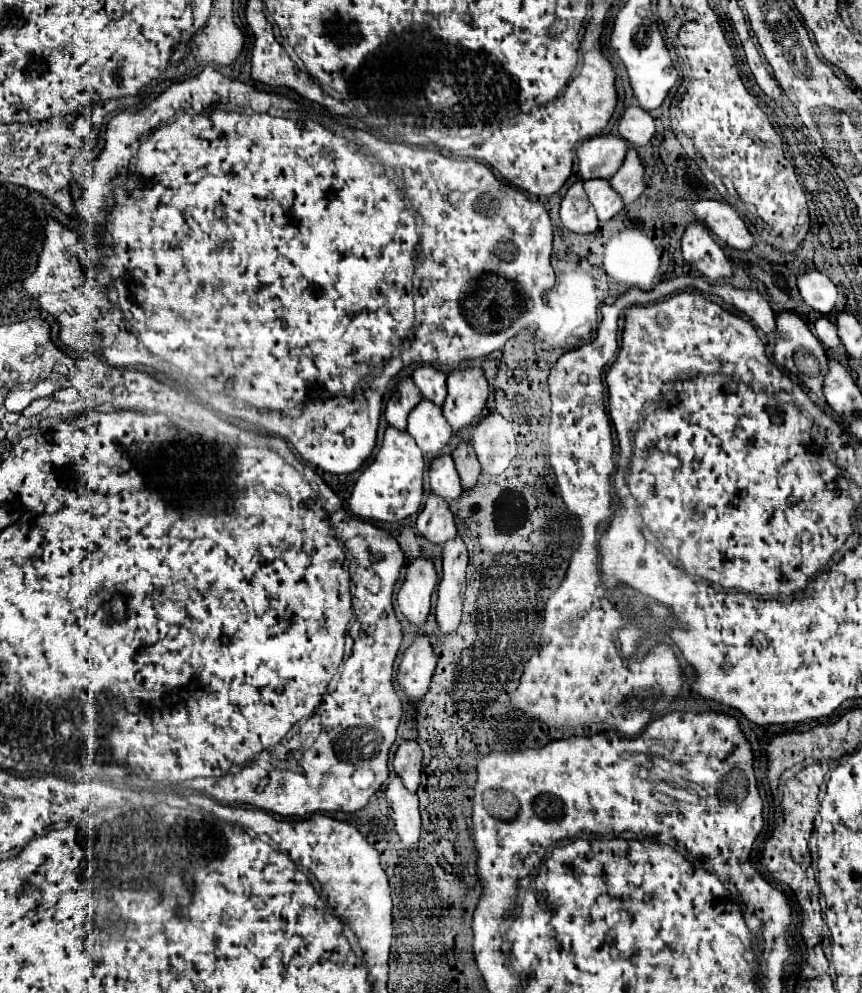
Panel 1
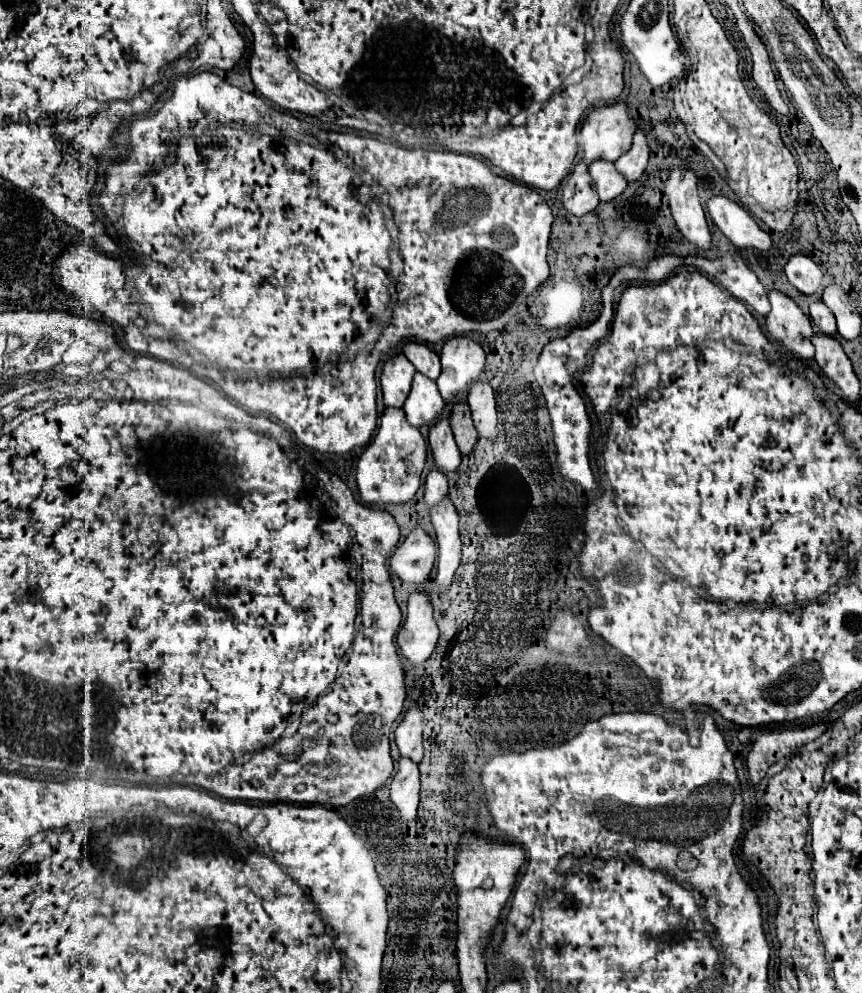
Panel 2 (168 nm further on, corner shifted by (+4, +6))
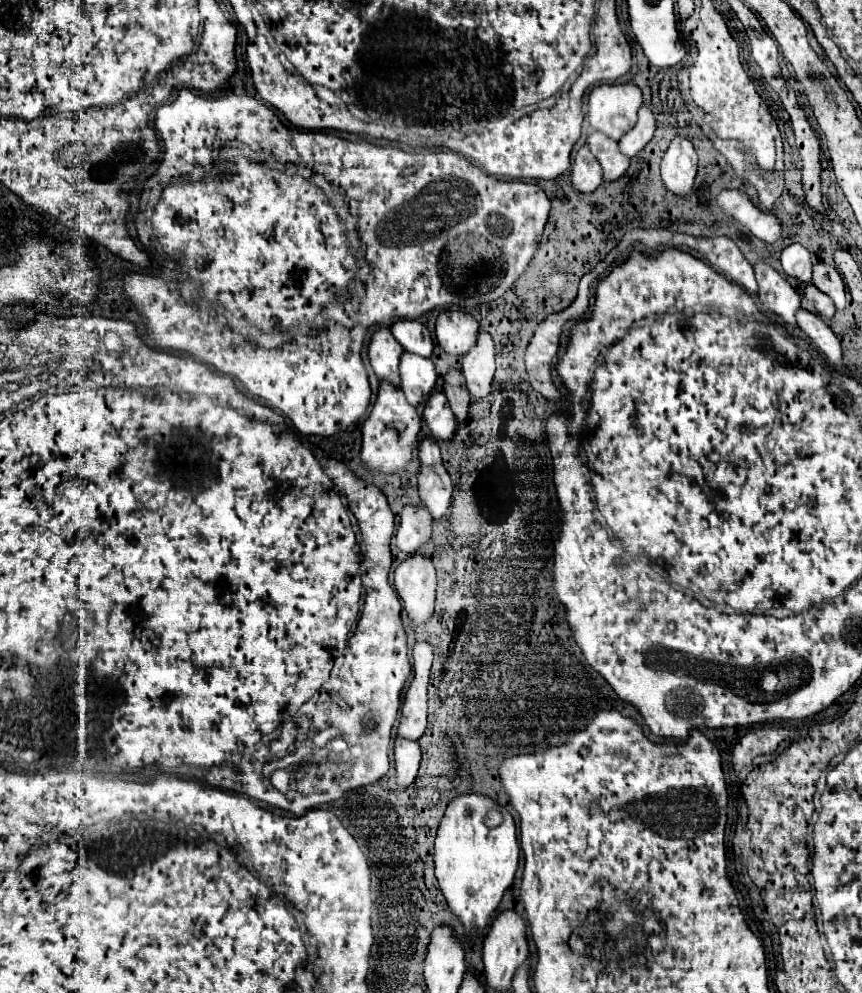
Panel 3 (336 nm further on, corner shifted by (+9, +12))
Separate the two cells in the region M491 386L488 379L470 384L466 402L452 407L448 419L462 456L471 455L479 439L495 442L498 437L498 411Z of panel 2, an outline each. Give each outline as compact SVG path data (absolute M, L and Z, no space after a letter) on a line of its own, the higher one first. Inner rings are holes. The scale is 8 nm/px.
M488 379L468 388L468 403L479 439L495 442L498 437L498 411L494 390Z
M458 402L453 405L448 418L451 431L457 443L457 449L462 456L471 455L471 451L479 441L468 403Z

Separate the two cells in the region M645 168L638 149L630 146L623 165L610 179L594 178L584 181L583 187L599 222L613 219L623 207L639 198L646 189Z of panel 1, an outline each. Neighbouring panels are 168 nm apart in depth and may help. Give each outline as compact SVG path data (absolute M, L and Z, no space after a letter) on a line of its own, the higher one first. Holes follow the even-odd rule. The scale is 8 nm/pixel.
M630 146L623 165L609 179L611 187L621 196L625 205L630 205L646 189L644 181L645 168L638 154L638 149Z
M594 178L586 180L583 187L601 223L613 219L626 206L621 196L611 187L609 179Z

